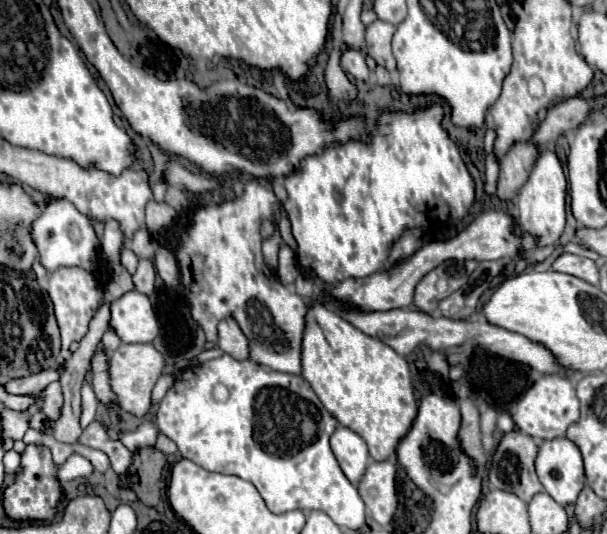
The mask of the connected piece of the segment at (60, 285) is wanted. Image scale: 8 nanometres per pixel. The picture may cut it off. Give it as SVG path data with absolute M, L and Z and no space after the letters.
M58 268L56 272L50 274L48 282L50 282L49 296L54 304L56 320L62 334L62 356L68 358L70 356L68 346L72 342L80 342L84 338L84 332L88 332L88 324L102 302L102 286L98 284L96 274L84 268Z

